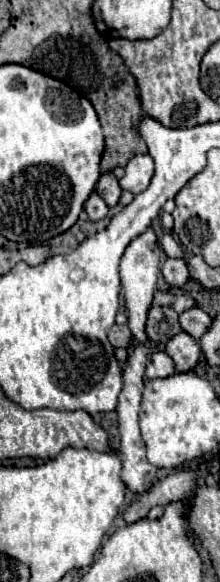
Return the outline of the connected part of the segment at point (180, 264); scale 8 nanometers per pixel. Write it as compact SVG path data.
M166 259L162 265L162 275L170 287L182 287L188 281L188 267L184 259Z

